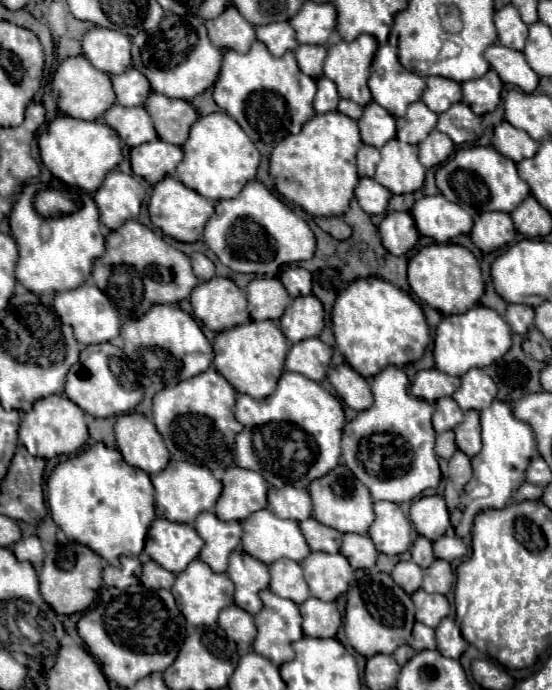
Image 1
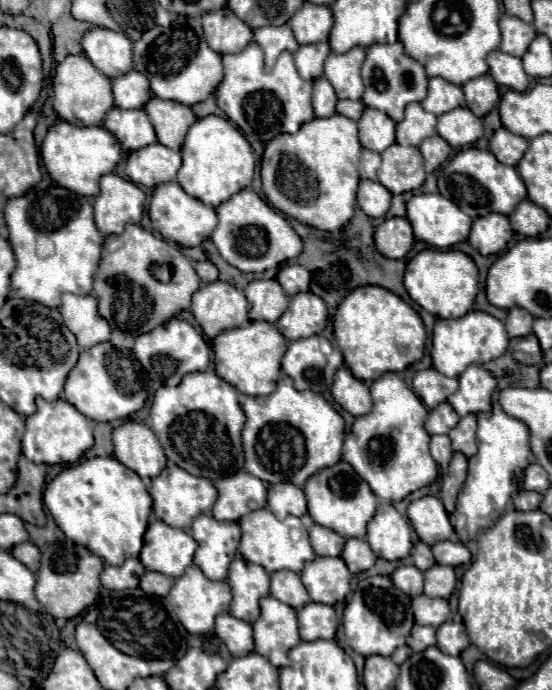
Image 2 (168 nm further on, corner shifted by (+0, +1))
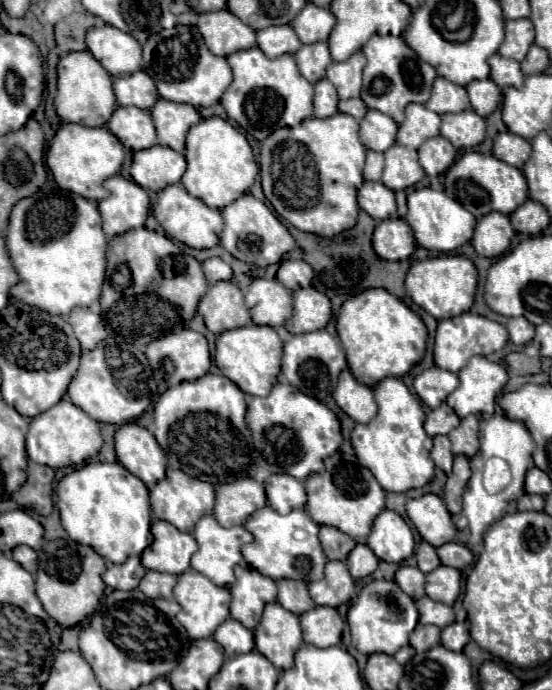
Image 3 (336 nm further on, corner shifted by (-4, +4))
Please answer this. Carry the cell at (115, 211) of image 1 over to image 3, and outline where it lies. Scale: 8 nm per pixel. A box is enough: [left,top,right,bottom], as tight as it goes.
[98,174,150,238]

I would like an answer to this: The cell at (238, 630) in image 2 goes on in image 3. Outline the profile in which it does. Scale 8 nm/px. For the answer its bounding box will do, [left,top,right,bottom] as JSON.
[214,618,254,658]

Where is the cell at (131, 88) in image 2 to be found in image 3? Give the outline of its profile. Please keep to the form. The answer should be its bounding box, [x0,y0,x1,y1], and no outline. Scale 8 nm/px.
[114,70,160,110]

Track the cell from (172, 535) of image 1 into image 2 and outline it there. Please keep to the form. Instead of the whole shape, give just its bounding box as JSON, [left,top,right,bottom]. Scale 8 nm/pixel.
[140,521,196,577]

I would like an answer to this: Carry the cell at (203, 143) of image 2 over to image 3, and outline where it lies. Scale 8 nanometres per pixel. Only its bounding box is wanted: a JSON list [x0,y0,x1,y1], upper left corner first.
[182,116,258,210]

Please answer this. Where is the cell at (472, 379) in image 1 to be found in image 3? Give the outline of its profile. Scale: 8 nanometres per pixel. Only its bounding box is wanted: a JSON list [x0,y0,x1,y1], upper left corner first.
[446,356,508,418]

